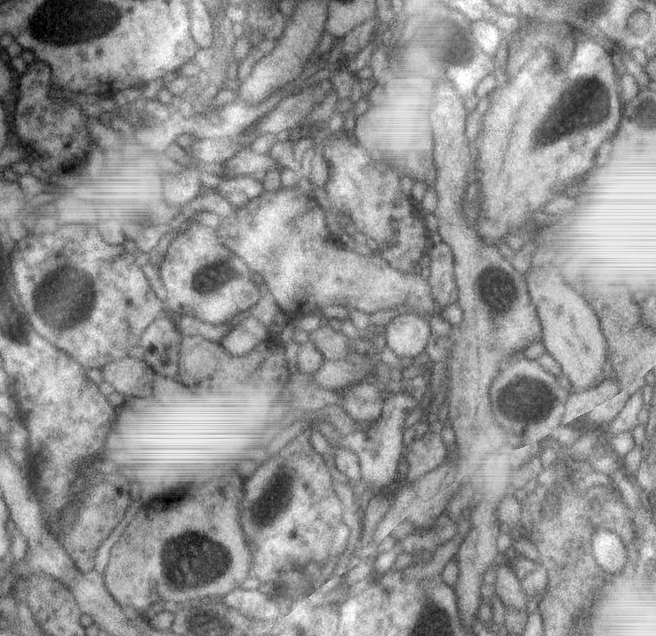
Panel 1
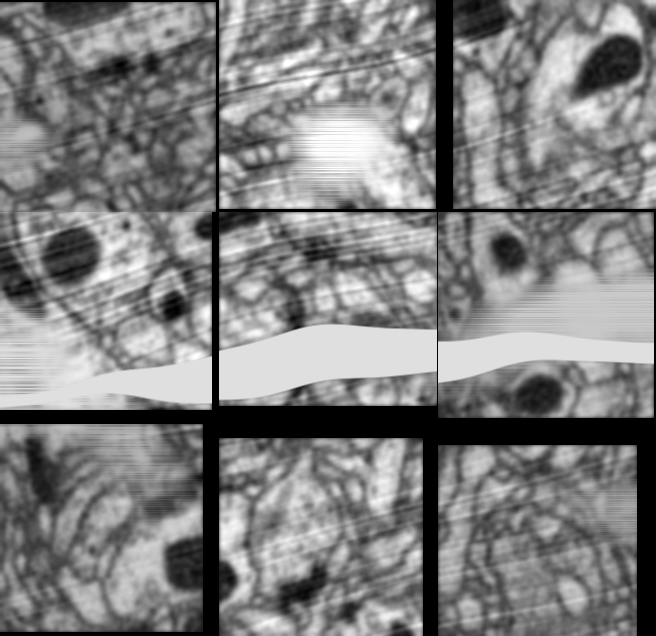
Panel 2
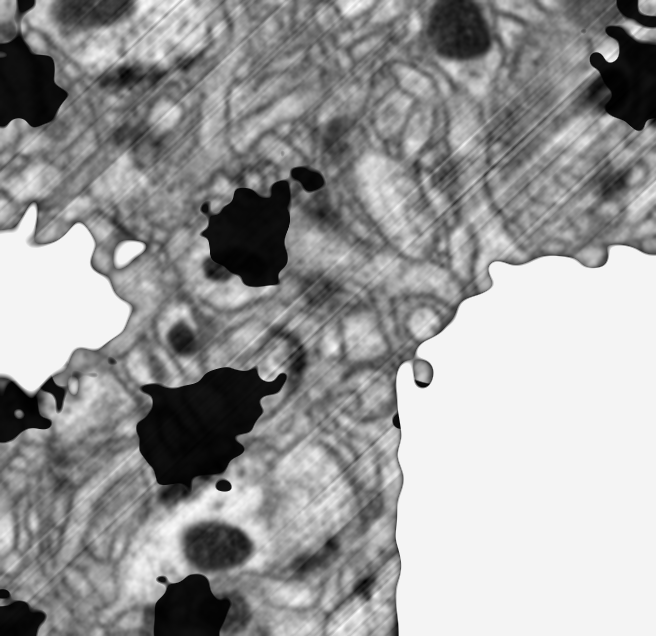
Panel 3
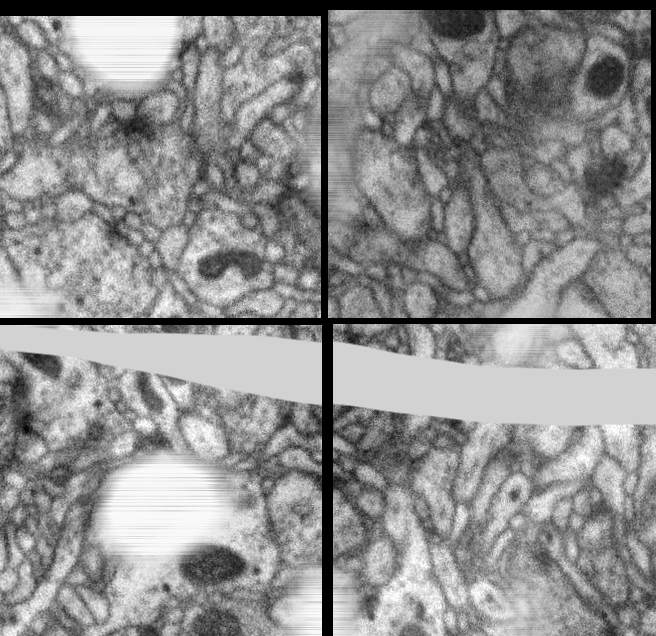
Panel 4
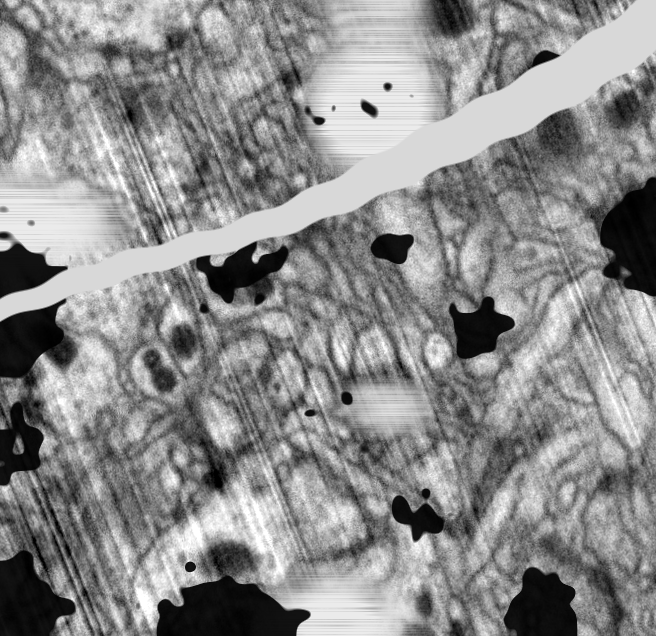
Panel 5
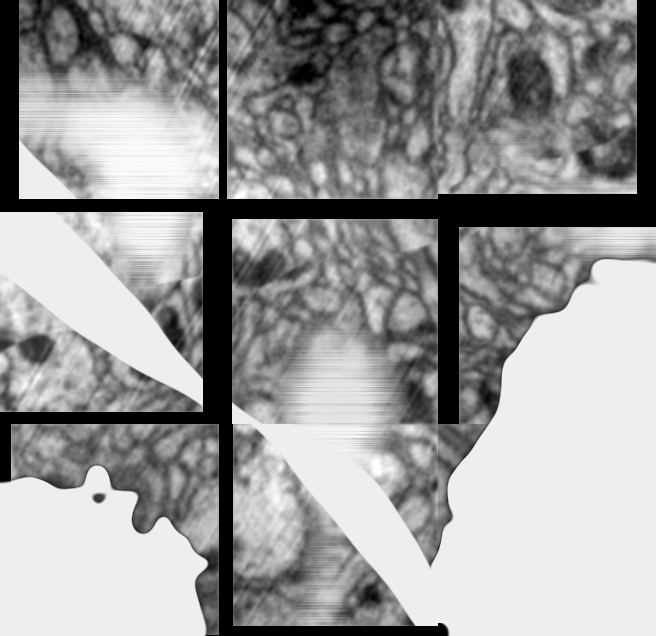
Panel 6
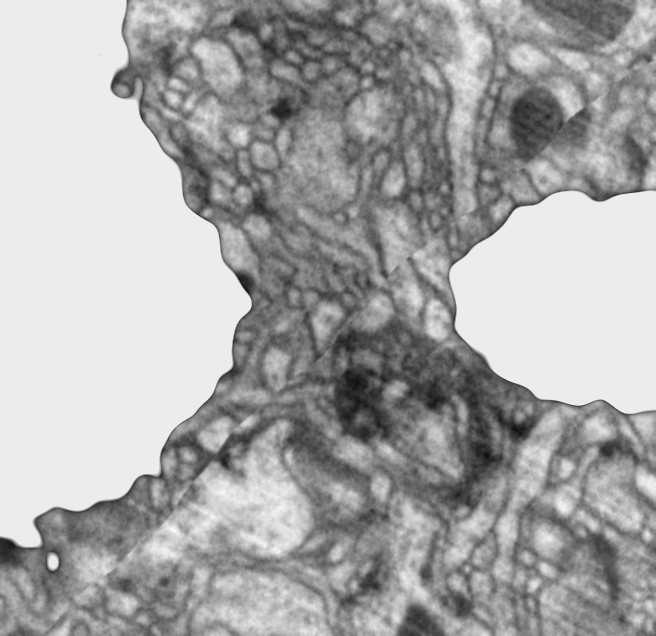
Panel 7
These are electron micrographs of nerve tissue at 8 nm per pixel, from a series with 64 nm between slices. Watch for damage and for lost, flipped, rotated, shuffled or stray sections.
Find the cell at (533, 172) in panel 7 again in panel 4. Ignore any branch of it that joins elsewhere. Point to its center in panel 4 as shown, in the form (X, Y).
(542, 179)

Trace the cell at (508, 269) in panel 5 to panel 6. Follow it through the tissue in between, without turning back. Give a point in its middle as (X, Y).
(548, 279)

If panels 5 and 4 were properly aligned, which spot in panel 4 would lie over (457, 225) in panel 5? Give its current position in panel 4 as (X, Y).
(443, 181)

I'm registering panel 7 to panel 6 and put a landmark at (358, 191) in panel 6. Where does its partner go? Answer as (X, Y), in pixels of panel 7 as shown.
(338, 225)

